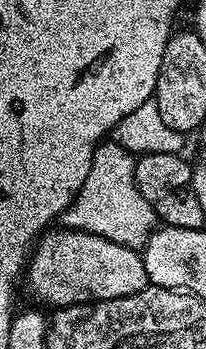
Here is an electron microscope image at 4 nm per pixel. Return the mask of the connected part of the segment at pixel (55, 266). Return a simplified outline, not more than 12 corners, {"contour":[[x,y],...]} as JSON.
{"contour":[[51,229],[25,268],[51,309],[149,285],[136,248]]}

